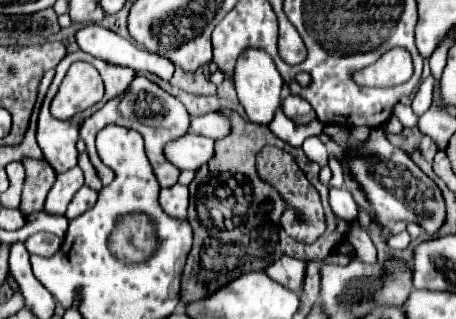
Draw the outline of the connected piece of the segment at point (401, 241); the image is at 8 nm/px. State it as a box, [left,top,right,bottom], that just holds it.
[382,229,411,250]

